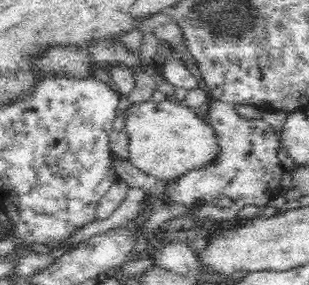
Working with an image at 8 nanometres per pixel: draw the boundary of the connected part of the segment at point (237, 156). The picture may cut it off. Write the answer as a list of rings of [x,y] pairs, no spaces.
[[[210,98],[208,101],[209,111],[206,119],[212,123],[213,128],[217,130],[221,140],[221,155],[217,157],[217,161],[209,167],[201,167],[195,171],[189,171],[179,179],[169,181],[172,186],[173,194],[169,196],[167,205],[181,204],[189,209],[188,215],[196,222],[204,222],[206,219],[210,221],[222,222],[235,218],[245,206],[253,205],[258,208],[266,206],[274,197],[283,194],[285,188],[282,186],[282,177],[285,168],[279,165],[271,165],[271,125],[262,119],[245,119],[235,110],[235,106]]]

